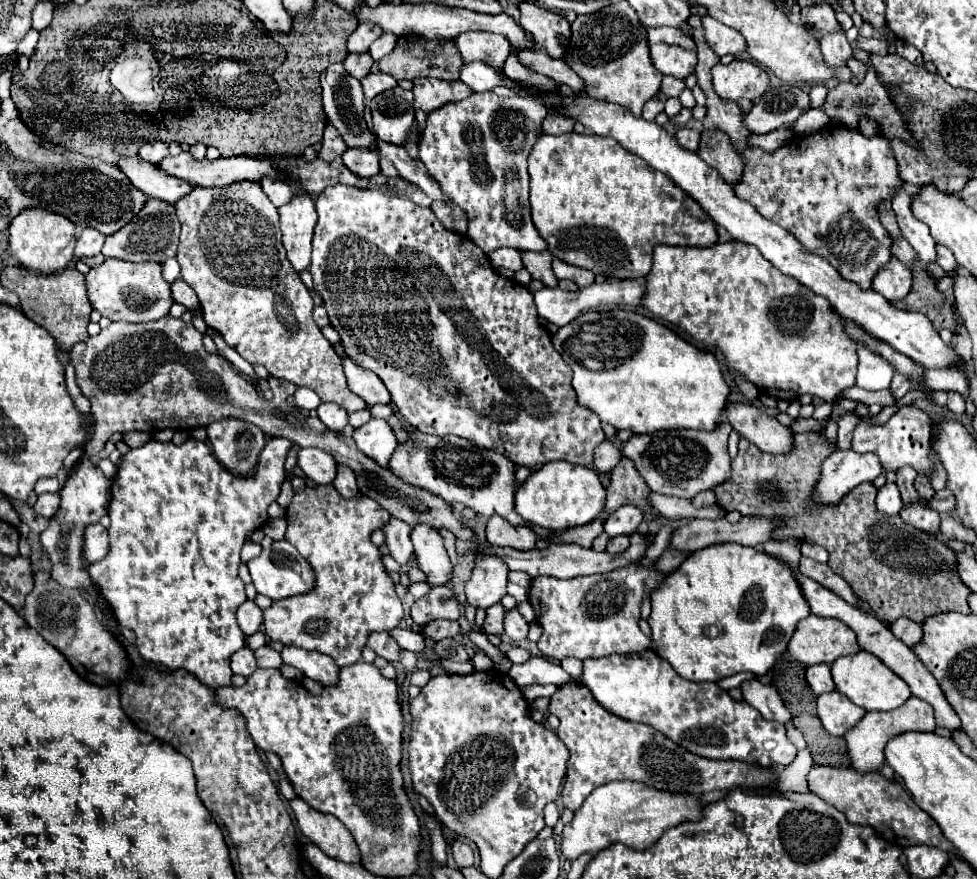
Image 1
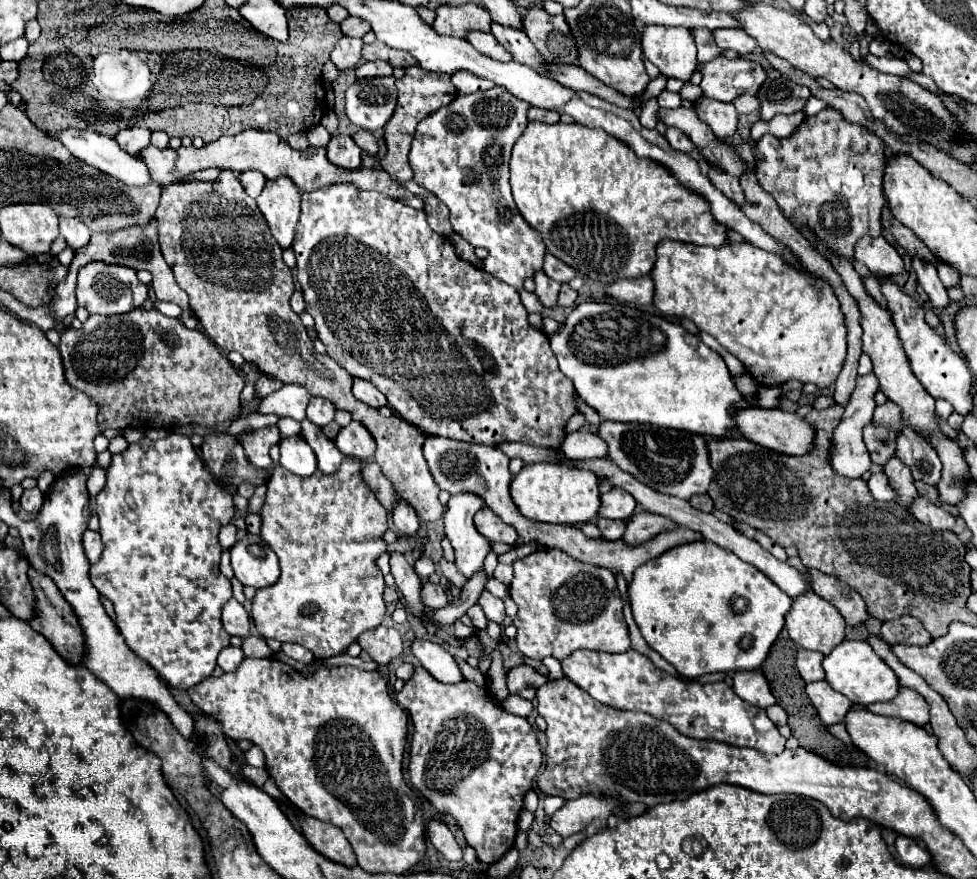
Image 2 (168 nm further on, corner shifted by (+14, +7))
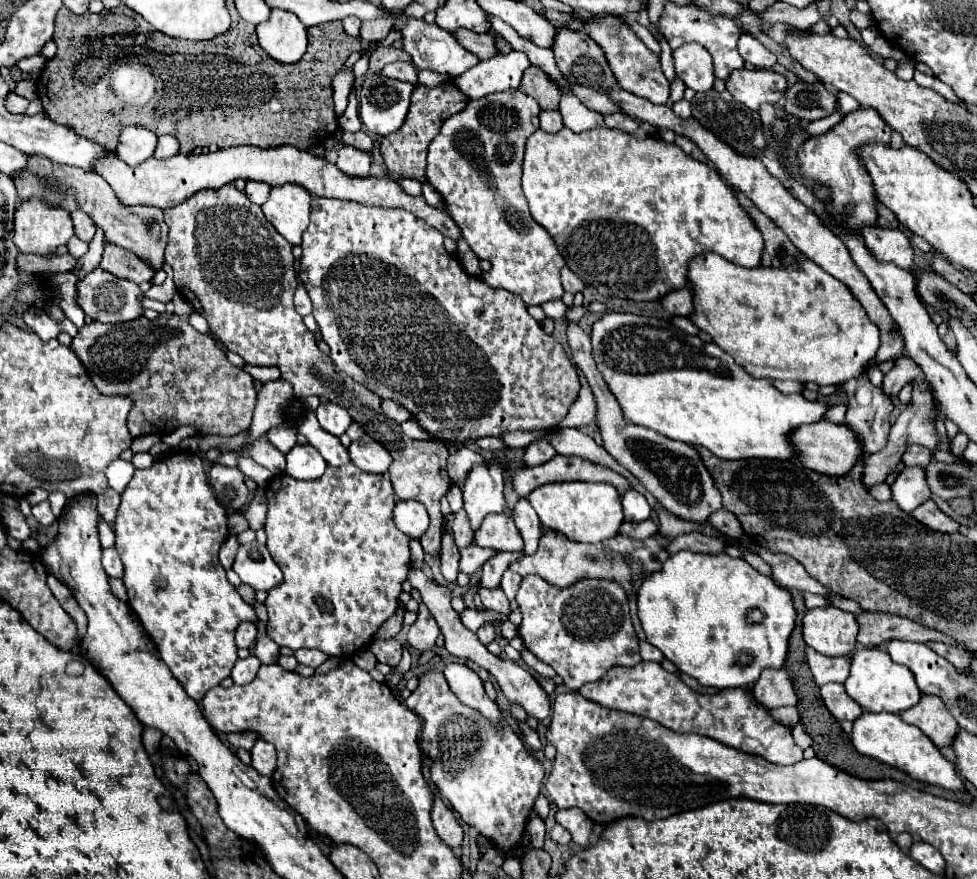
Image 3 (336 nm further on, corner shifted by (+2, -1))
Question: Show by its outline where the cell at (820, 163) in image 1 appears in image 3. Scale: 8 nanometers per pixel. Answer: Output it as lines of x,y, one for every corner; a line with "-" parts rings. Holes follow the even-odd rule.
856,109
844,117
842,123
838,123
834,129
830,129
824,135
810,137
800,149
798,149
798,161
800,171
804,177
818,179
820,183
826,183
832,189
832,219
840,227
848,229
862,229
866,225
876,225
876,205
874,205
874,189
872,179
864,171
862,163
858,161
858,147
864,147
868,143
890,143
892,129
882,121
878,111
874,109

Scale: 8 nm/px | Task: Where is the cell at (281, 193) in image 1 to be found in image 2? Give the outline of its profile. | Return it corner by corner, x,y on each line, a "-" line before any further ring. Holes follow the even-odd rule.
244,171
240,173
240,183
244,187
244,191
250,195
250,197
258,197
266,185
266,177
260,173
260,171

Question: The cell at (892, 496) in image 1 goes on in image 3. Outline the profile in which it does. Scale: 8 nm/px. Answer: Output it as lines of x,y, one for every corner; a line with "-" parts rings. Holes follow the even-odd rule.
906,467
892,483
892,495
894,495
894,501
902,507
902,511
912,513
918,505
930,499
930,487
926,483
926,469

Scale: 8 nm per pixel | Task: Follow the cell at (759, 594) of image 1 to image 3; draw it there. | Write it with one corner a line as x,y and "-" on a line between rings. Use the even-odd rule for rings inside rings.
682,551
672,555
662,571
644,579
638,589
638,619
648,643
662,651
682,673
694,677
702,687
748,687
756,683
762,669
780,669
788,651
796,611
792,597
774,579
760,575
752,565
730,555
704,555

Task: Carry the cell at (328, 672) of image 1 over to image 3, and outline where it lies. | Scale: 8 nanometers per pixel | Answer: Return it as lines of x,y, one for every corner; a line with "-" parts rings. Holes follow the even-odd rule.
298,649
294,653
294,657
298,659
298,663
304,663
304,665
314,667
314,669
318,669
328,659
328,655
322,653
322,651
318,651
318,649

